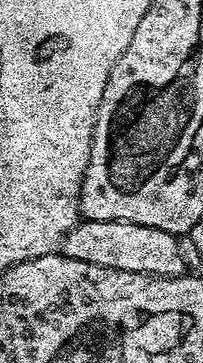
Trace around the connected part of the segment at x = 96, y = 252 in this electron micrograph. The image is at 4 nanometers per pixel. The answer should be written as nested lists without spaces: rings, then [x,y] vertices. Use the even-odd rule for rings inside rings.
[[[80,220],[75,223],[74,228],[68,232],[59,242],[57,247],[58,253],[69,256],[73,260],[85,260],[85,264],[101,264],[101,268],[117,268],[118,270],[124,270],[125,272],[137,272],[138,274],[152,274],[158,278],[178,278],[184,273],[185,267],[183,267],[183,250],[179,247],[180,239],[174,234],[165,232],[161,228],[156,226],[146,226],[145,224],[133,224],[132,222],[126,222],[125,220]]]

